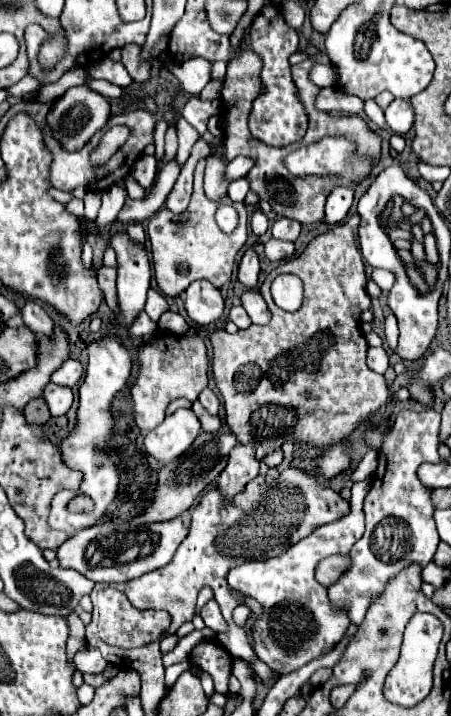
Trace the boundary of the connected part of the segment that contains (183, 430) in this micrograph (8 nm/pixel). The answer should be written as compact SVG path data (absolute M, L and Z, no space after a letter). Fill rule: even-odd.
M178 409L168 415L156 429L144 439L144 451L154 455L162 463L170 463L180 457L200 435L200 421L192 409Z

